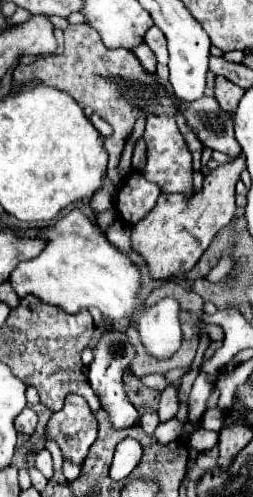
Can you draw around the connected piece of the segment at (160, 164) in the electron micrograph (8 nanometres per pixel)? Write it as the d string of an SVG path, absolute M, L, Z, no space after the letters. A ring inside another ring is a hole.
M148 117L146 121L146 131L144 131L144 141L146 141L146 153L148 153L148 163L144 167L144 175L150 181L156 181L162 189L162 193L188 193L192 189L192 157L190 151L184 143L184 137L180 135L180 129L174 119L168 117Z

